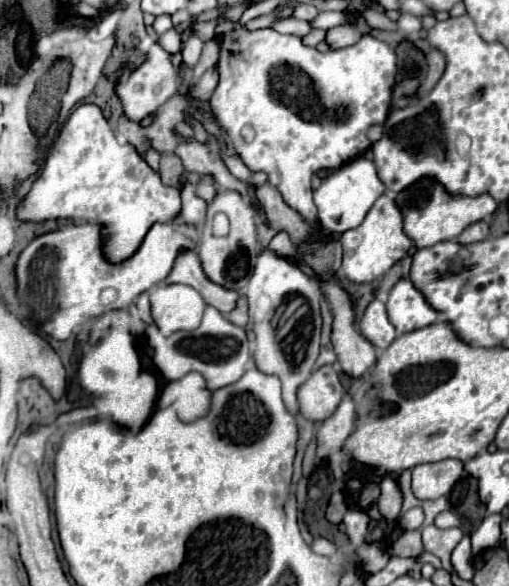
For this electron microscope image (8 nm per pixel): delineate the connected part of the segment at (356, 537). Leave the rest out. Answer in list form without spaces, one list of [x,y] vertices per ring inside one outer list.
[[[351,511],[351,513],[347,513],[347,517],[345,517],[345,527],[347,527],[347,535],[349,535],[349,539],[351,539],[351,543],[355,545],[355,547],[359,547],[359,545],[363,545],[365,541],[363,541],[363,529],[367,527],[367,521],[369,521],[371,517],[367,517],[367,515],[363,515],[363,511]]]

